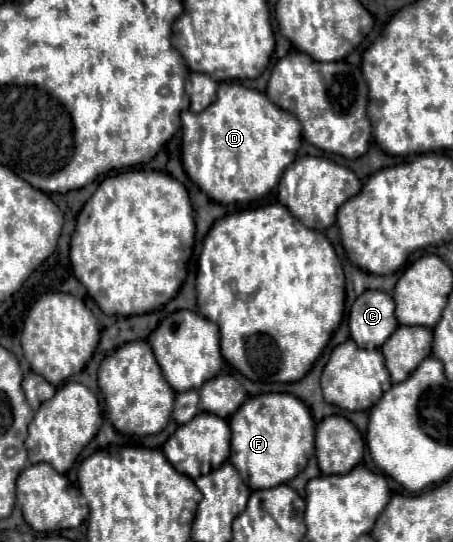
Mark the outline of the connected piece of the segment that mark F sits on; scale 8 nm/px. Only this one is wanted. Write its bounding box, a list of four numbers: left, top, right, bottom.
[228,393,314,491]

